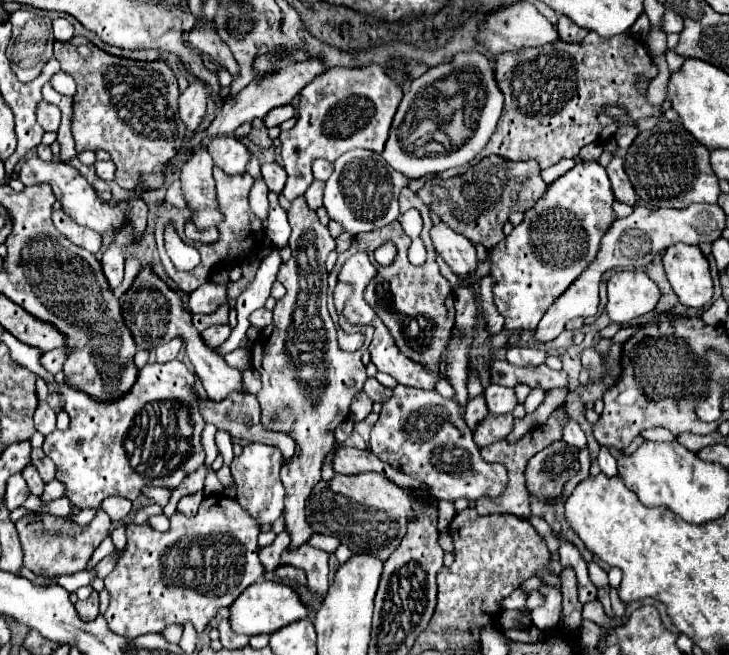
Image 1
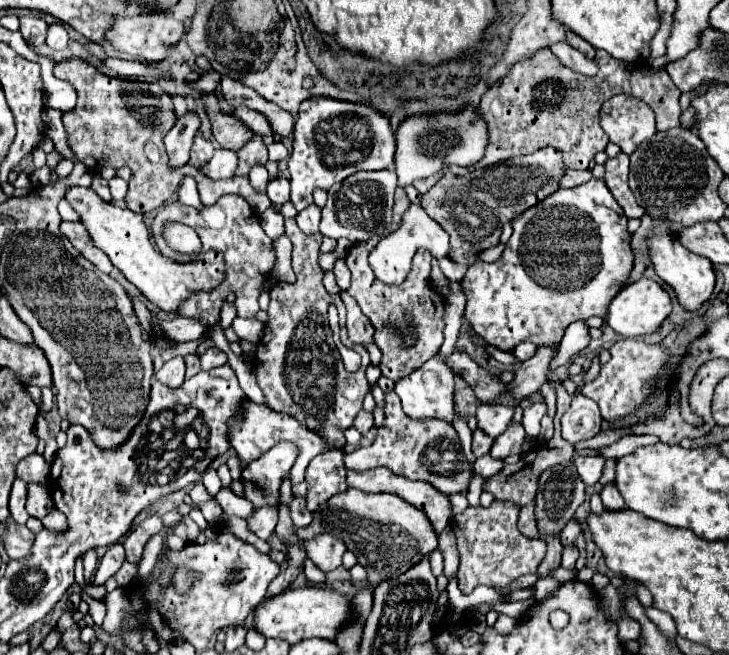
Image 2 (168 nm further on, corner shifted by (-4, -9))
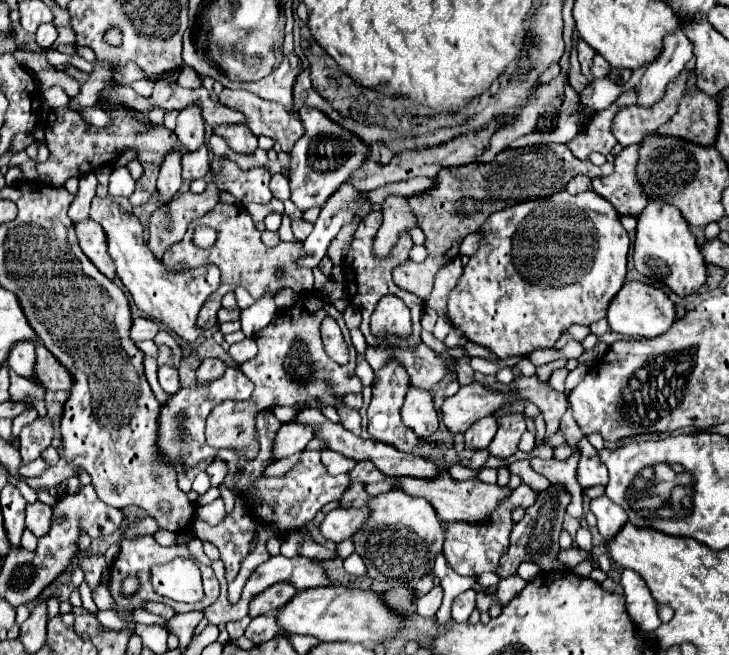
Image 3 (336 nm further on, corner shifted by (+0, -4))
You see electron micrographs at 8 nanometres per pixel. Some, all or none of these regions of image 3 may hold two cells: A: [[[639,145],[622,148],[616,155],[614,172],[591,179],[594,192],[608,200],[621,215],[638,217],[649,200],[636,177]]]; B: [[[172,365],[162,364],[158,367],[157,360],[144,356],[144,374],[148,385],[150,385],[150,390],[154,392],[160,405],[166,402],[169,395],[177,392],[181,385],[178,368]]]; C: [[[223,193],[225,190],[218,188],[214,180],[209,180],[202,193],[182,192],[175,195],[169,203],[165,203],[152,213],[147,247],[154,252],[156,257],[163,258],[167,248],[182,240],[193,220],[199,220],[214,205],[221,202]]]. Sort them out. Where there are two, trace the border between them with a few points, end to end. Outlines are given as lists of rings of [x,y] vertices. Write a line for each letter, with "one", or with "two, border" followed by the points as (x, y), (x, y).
A: one
B: two, border (158, 367), (158, 383), (168, 395)
C: one

